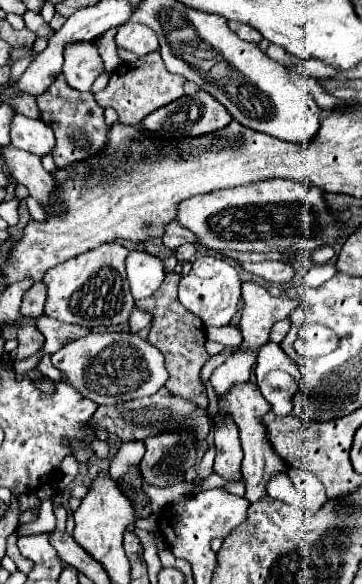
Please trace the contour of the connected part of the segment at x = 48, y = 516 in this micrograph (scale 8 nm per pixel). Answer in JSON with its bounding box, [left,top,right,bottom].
[17,496,56,535]

